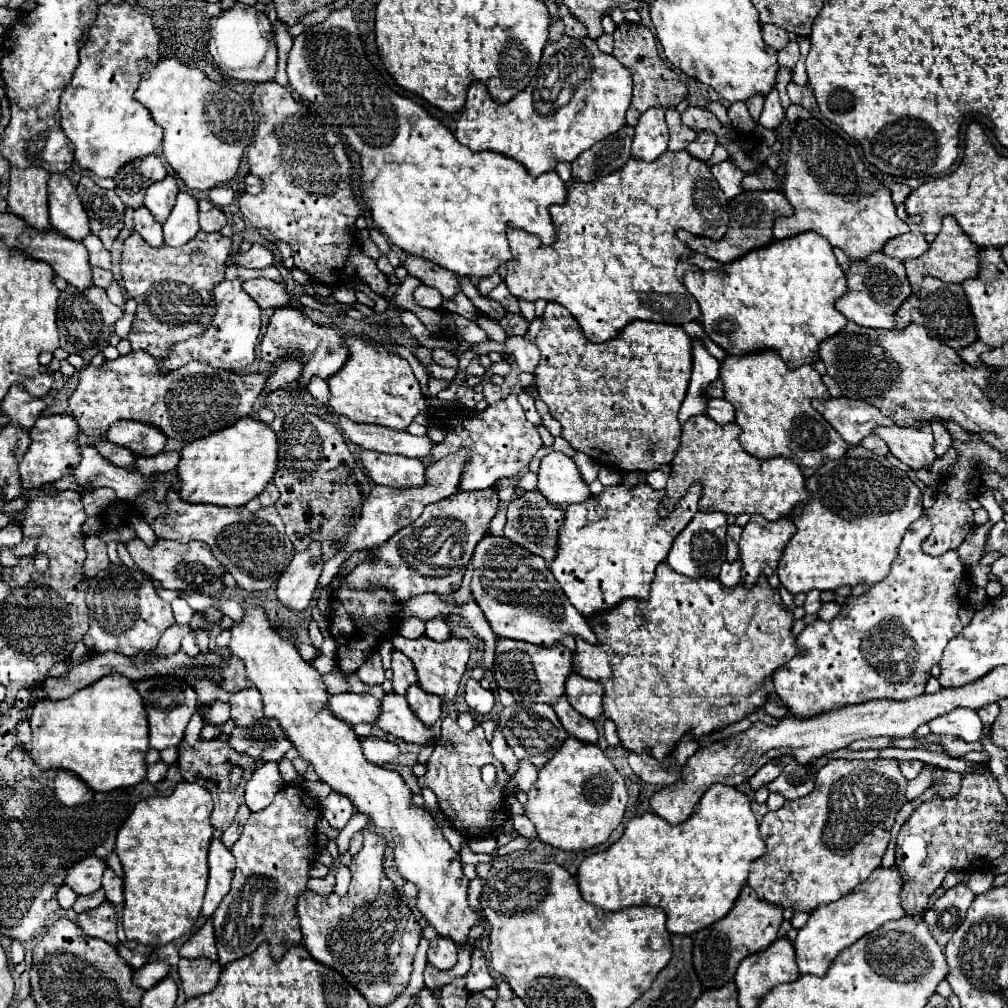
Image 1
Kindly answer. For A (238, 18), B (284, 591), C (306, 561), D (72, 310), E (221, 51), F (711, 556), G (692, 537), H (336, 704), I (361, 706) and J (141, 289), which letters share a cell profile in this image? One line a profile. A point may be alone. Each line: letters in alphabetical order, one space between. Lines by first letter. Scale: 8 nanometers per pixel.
A E
B C
D
F G
H I
J

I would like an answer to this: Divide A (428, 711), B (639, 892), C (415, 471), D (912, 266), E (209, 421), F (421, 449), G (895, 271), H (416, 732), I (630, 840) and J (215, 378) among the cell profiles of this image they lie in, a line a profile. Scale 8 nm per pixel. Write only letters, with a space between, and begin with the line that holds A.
A
B I
C
D
E J
F
G
H

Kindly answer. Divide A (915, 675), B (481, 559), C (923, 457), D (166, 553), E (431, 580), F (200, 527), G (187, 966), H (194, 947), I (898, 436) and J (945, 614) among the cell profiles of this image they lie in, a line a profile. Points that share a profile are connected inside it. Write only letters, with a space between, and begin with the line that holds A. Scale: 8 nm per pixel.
A J
B
C I
D
E
F
G
H

